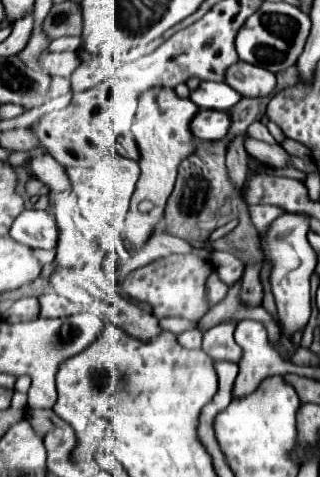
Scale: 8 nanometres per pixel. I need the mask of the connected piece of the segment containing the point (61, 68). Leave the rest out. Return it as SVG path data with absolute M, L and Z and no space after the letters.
M45 53L41 59L43 71L47 75L59 75L59 77L69 77L77 67L81 59L77 53Z

